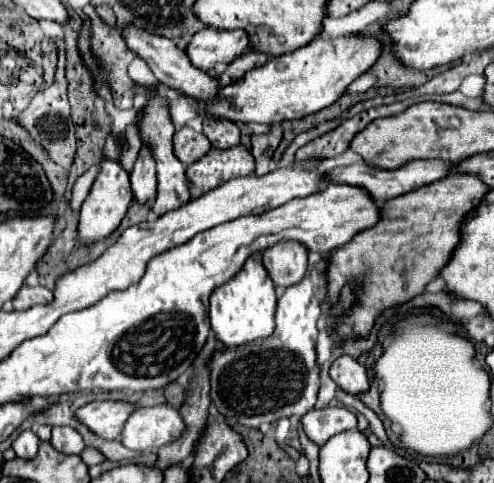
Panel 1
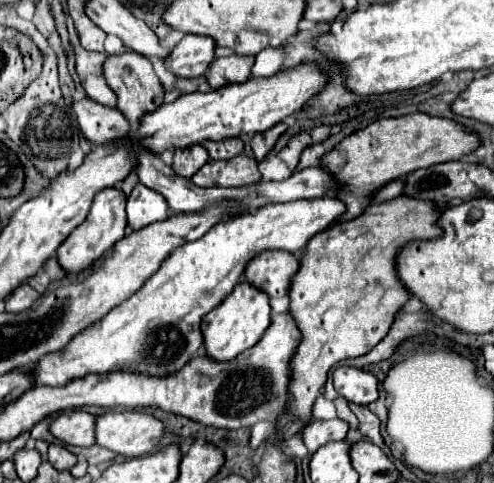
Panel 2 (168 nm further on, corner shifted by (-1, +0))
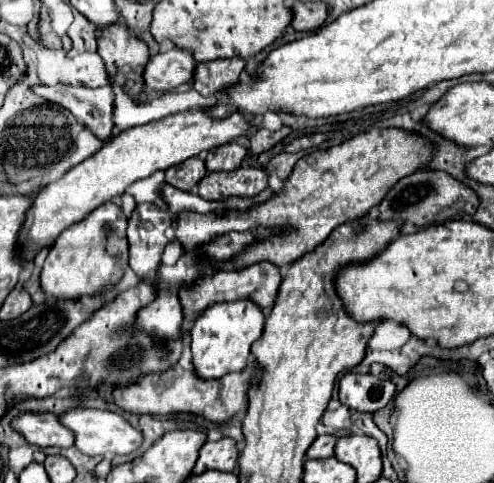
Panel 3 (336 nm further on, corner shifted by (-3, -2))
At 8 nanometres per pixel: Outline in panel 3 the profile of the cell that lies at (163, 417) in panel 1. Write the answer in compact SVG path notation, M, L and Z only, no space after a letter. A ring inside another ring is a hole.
M73 407L61 415L57 415L59 423L67 427L75 437L75 447L85 455L127 455L141 445L141 431L133 429L119 413L107 409L87 409L87 407Z

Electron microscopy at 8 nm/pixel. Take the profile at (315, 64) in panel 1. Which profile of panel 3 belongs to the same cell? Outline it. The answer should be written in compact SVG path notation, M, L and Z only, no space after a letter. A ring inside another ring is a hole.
M195 107L183 113L169 115L155 123L131 127L117 137L109 139L101 151L91 155L89 159L81 161L73 169L69 169L59 181L43 187L35 197L31 209L27 211L27 223L21 229L21 255L25 259L33 259L43 247L51 245L61 231L85 219L93 209L103 205L105 201L113 199L115 195L123 195L125 189L159 169L173 167L183 163L189 157L195 157L203 151L219 147L227 141L233 141L249 131L247 115L233 115L229 119L209 119L205 115L205 107ZM27 231L33 231L31 239L27 239Z

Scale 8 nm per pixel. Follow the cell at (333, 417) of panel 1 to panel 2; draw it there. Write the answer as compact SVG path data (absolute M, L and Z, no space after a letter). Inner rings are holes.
M339 417L329 419L329 421L311 421L303 429L303 441L305 441L309 453L315 453L321 445L325 445L329 441L345 439L347 431L349 431L349 423Z

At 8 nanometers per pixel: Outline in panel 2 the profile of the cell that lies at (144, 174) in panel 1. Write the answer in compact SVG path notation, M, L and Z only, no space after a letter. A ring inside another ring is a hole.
M137 183L127 197L127 223L131 229L141 229L155 221L167 219L167 201L161 193Z

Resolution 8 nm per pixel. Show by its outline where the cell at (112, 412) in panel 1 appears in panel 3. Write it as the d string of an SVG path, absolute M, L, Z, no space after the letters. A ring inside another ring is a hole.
M25 411L11 419L11 427L21 433L27 443L37 447L71 447L73 437L61 423L57 423L57 417L53 413L35 413Z

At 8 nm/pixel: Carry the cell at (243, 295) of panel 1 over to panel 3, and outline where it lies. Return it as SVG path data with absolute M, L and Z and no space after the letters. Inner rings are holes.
M249 299L207 307L191 327L193 369L199 379L219 379L233 371L243 371L251 359L251 343L261 337L265 317Z

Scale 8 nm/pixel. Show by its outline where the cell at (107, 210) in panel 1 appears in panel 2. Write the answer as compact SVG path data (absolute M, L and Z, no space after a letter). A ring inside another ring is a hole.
M117 187L99 191L95 195L95 199L93 199L87 221L83 221L83 225L79 225L79 229L75 229L63 241L63 245L57 249L57 257L59 257L61 267L65 271L69 271L69 273L77 273L77 271L87 269L95 259L99 259L107 249L111 249L125 235L125 225L127 225L125 193L121 189L117 189Z

